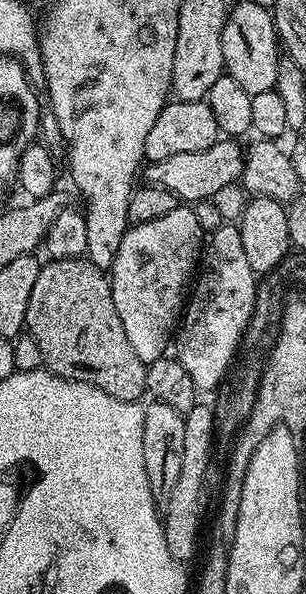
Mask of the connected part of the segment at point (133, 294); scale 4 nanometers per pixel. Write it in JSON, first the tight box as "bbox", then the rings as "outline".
{"bbox":[109,207,205,363],"outline":[[[180,207],[169,215],[149,219],[149,223],[131,225],[117,247],[117,259],[109,270],[113,303],[121,315],[129,347],[144,363],[161,359],[172,344],[204,241],[205,230],[197,223],[194,208]]]}

